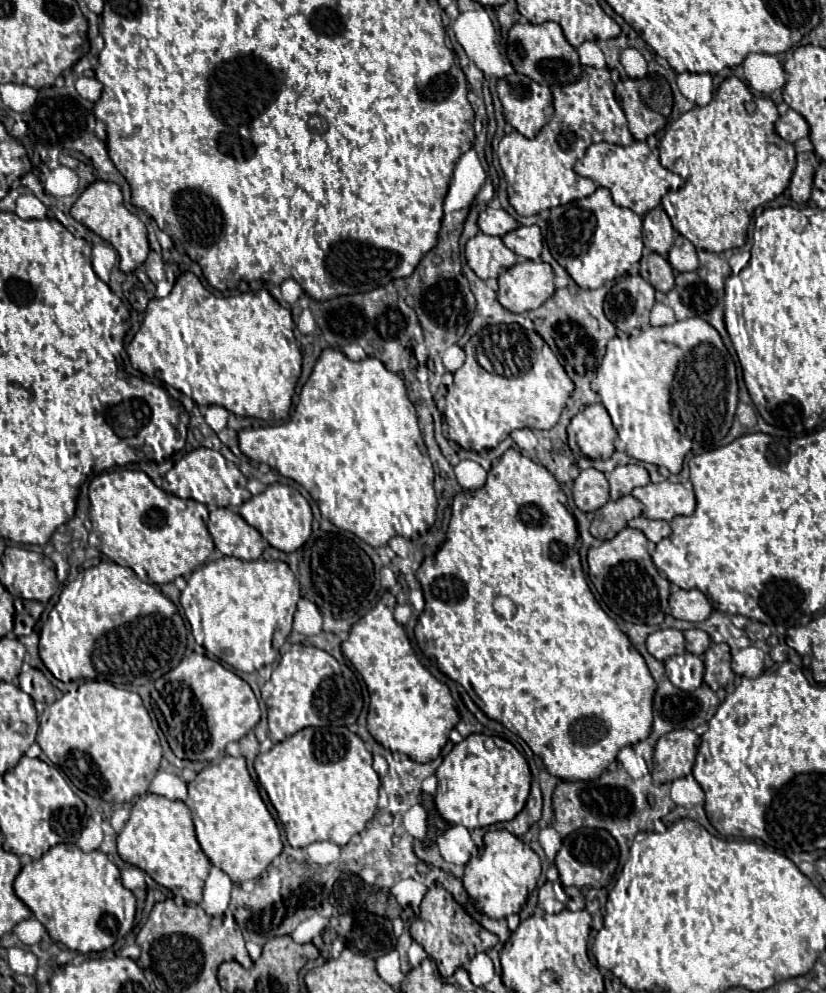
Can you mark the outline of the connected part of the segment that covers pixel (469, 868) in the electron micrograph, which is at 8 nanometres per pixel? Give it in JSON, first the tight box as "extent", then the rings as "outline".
{"extent":[463,829,541,919],"outline":[[[505,829],[485,833],[483,851],[465,865],[463,885],[477,907],[491,919],[505,919],[511,913],[519,913],[527,895],[535,889],[541,875],[539,855],[523,843],[519,837],[511,835]]]}

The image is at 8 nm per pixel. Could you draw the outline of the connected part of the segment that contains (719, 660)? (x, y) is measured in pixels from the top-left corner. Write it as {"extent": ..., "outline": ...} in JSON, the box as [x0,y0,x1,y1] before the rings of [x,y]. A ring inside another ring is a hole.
{"extent":[705,643,735,691],"outline":[[[713,643],[705,655],[705,683],[717,691],[719,687],[731,687],[735,681],[735,673],[731,671],[731,653],[729,645],[725,643]],[[713,647],[713,649],[711,649]]]}

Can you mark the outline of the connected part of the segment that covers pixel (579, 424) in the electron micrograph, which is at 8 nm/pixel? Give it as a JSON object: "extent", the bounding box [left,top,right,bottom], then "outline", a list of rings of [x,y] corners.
{"extent":[567,403,617,459],"outline":[[[601,403],[589,405],[581,413],[577,413],[571,419],[567,433],[569,441],[575,443],[589,459],[609,459],[615,451],[613,443],[617,431],[613,429],[609,413],[605,413],[605,407]]]}

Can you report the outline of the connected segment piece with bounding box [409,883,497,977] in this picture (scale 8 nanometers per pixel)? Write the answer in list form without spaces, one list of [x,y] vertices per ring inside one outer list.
[[[431,885],[427,895],[421,901],[421,913],[419,919],[411,923],[411,937],[423,945],[427,955],[437,963],[439,973],[443,977],[451,977],[459,967],[467,965],[471,957],[477,953],[483,953],[491,949],[497,943],[497,935],[489,933],[485,927],[481,927],[455,899],[453,895],[441,885]]]

